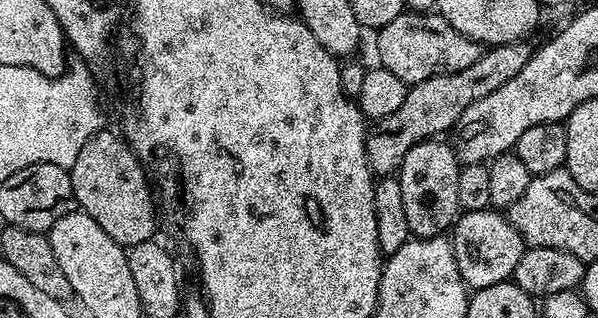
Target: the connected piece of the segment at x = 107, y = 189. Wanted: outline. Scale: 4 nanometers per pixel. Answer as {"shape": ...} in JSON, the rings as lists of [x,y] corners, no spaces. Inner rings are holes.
{"shape":[[[102,129],[92,135],[79,149],[75,165],[68,168],[71,185],[80,210],[99,224],[99,229],[107,233],[115,242],[128,249],[143,241],[154,238],[157,231],[157,203],[145,176],[146,164],[137,158],[133,148],[120,134]]]}

